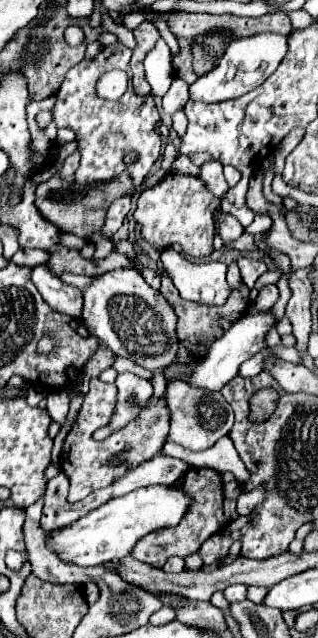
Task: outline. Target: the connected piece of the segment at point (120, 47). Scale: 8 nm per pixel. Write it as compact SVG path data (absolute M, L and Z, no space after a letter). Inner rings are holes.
M117 42L111 46L105 46L93 60L83 60L77 66L73 66L67 72L65 82L61 84L61 88L57 92L57 104L51 112L51 118L55 120L57 126L67 126L67 128L75 130L75 134L77 134L81 166L75 172L75 182L79 182L79 184L109 182L123 170L129 170L133 184L137 186L145 180L151 166L159 158L161 138L155 132L155 124L161 118L159 118L153 96L137 96L133 92L131 84L129 84L127 92L123 94L123 98L119 98L115 102L101 100L95 94L95 82L103 72L119 68L119 70L125 70L127 74L131 74L129 60L131 60L131 48L127 48L125 44ZM129 150L135 150L139 154L139 160L133 164L123 164L123 156Z

